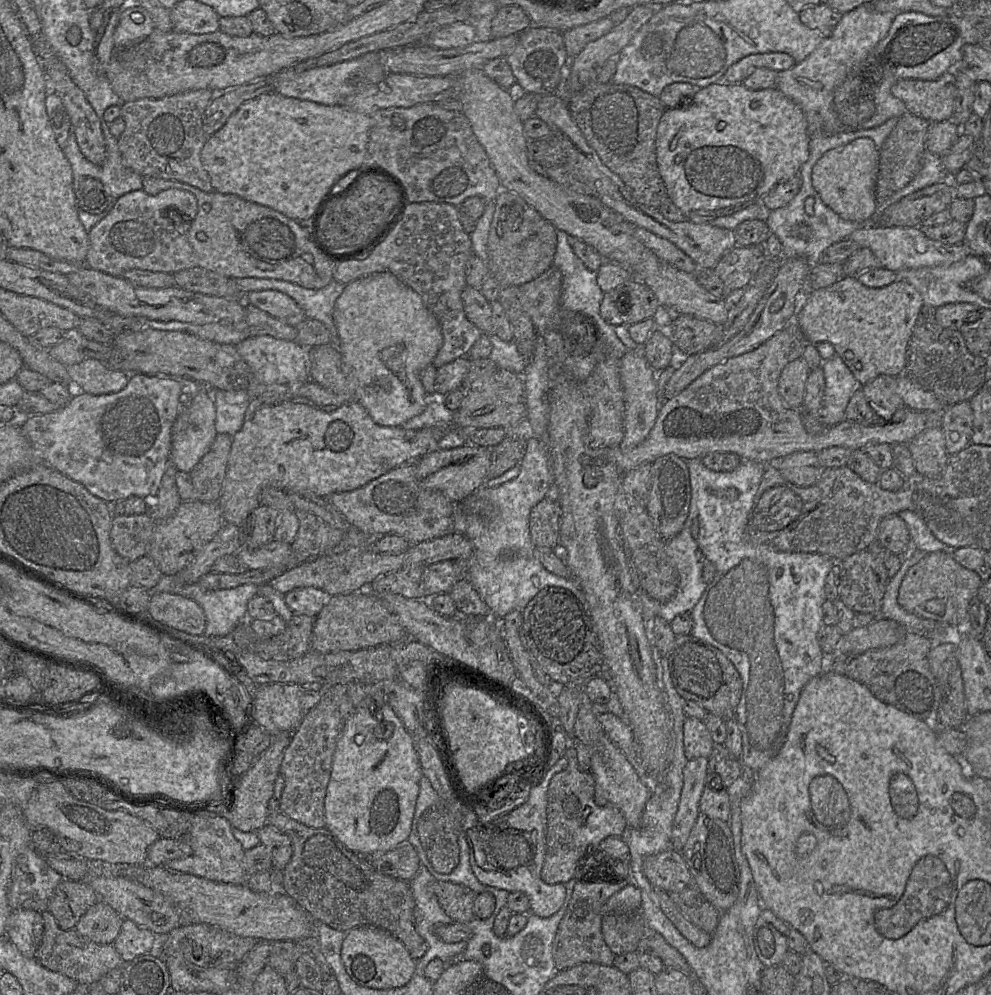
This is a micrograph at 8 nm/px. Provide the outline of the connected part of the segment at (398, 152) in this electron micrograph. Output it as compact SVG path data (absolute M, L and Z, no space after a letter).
M421 103L409 108L387 108L375 112L373 115L371 115L371 128L369 132L367 150L369 162L375 162L379 164L380 166L384 167L385 169L393 173L402 181L406 189L407 197L410 203L436 202L448 203L459 207L466 199L477 196L482 198L487 204L495 200L496 196L498 195L498 189L501 187L501 183L496 174L496 171L493 168L493 165L485 149L479 143L477 137L475 136L468 118L462 112L455 112L443 109L436 103Z

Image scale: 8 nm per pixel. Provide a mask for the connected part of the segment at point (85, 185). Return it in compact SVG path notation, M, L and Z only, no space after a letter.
M91 177L82 180L75 193L79 210L90 214L108 213L115 201L102 182Z

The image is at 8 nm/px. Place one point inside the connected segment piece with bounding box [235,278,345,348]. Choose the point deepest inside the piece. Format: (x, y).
(318, 304)

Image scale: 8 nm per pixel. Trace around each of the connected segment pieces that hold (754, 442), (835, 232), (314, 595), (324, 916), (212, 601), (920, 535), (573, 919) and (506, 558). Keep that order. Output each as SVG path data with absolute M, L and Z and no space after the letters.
M792 321L756 349L732 357L705 371L680 393L663 402L653 428L642 443L628 451L617 450L616 464L621 473L620 477L622 478L624 473L640 465L652 464L657 458L667 454L675 454L687 460L701 458L708 453L731 452L742 460L769 463L774 459L796 452L817 453L832 446L855 450L864 449L873 444L908 444L923 430L942 426L942 412L918 412L903 407L898 409L890 419L876 417L862 423L844 420L829 427L821 434L809 434L802 422L801 411L788 407L778 391L778 381L782 370L788 363L801 358L808 344L810 343L800 326Z
M899 117L890 118L883 124L868 129L843 131L832 135L824 133L811 134L809 157L797 173L797 175L801 178L799 191L787 205L771 210L766 219L766 223L771 232L774 233L782 243L782 257L803 257L807 260L809 266L812 267L820 263L823 251L830 245L848 238L850 234L857 229L873 224L872 220L862 222L844 220L830 207L828 207L813 187L811 178L812 169L815 163L825 152L836 147L846 145L847 143L860 137L871 138L876 147L880 149L885 139L897 124L898 119Z
M314 587L296 588L284 595L285 603L293 614L316 618L331 599L331 595Z
M282 812L269 814L267 817L267 824L271 825L279 832L282 832L287 836L289 836L292 843L292 857L289 863L284 868L284 870L282 871L282 883L281 883L282 891L291 898L293 898L297 902L297 904L300 905L306 912L308 912L315 921L321 921L330 926L331 928L343 931L345 933L354 928L362 926L372 926L381 928L390 932L397 939L399 939L403 943L405 948L408 950L410 956L415 961L419 960L426 953L428 945L426 941L419 935L419 933L415 928L414 923L415 901L409 882L403 881L401 879L396 879L394 877L379 872L362 856L358 855L357 853L354 853L353 851L348 850L326 827L323 828L308 827L300 822L291 819Z
M178 574L163 575L156 586L151 589L151 595L158 592L180 594L197 602L204 610L206 617L205 636L224 637L229 636L241 623L248 620L248 602L259 594L259 587L255 584L241 584L237 587L222 590L203 590L197 583L184 585L179 582Z
M902 511L897 514L902 518L910 532L912 549L922 550L927 553L942 551L952 554L955 549L939 541L927 527L924 520L915 512Z
M589 871L581 876L588 880L577 880L570 903L554 937L552 953L559 971L585 962L612 966L616 956L607 946L602 935L603 904L613 894L630 884L630 878L616 882L617 878L612 875L591 877L591 874L587 875Z
M533 436L526 441L525 453L519 465L498 477L486 479L474 492L496 505L496 518L483 520L474 515L467 515L459 506L454 506L454 533L465 535L474 546L473 556L466 561L465 578L490 608L492 619L502 619L513 610L522 611L540 590L549 586L565 588L576 595L583 604L587 604L584 593L573 579L549 572L533 553L534 544L529 527L530 512L546 497L552 483L553 475L548 465L546 444Z

